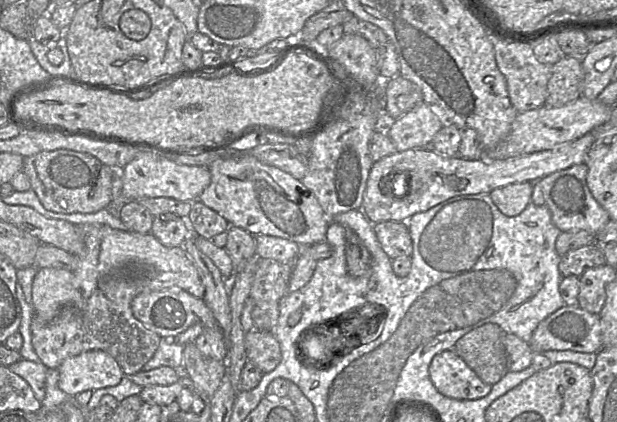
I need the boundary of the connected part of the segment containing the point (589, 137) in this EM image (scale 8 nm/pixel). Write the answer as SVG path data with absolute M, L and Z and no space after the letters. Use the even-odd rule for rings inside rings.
M591 130L577 140L562 143L549 150L493 161L447 157L434 151L431 145L395 152L373 163L362 202L362 213L372 224L381 221L401 222L456 196L489 194L494 189L509 184L540 180L554 172L585 163L594 141L595 130ZM396 173L406 176L406 192L403 195L394 192L393 181L389 180L385 184L387 177L390 176L391 179Z

